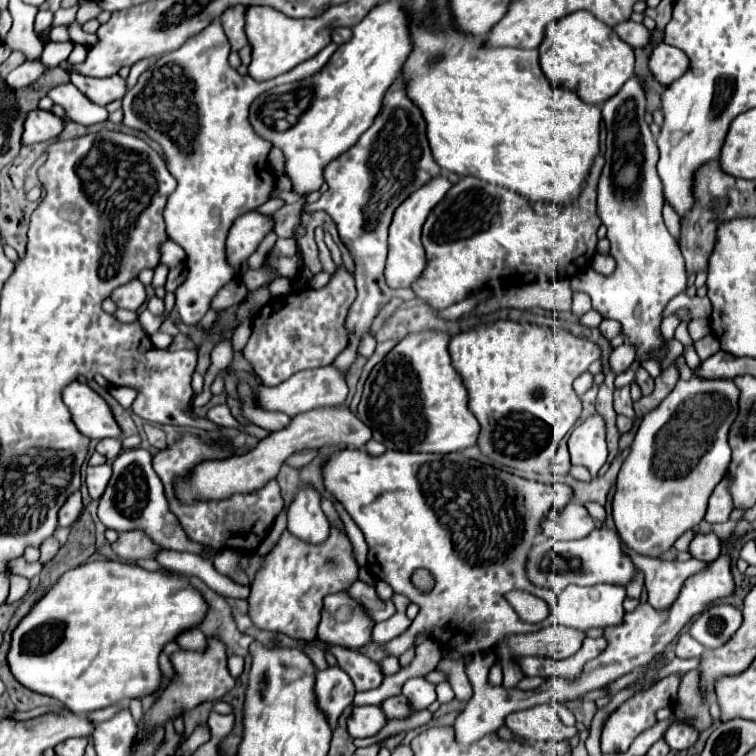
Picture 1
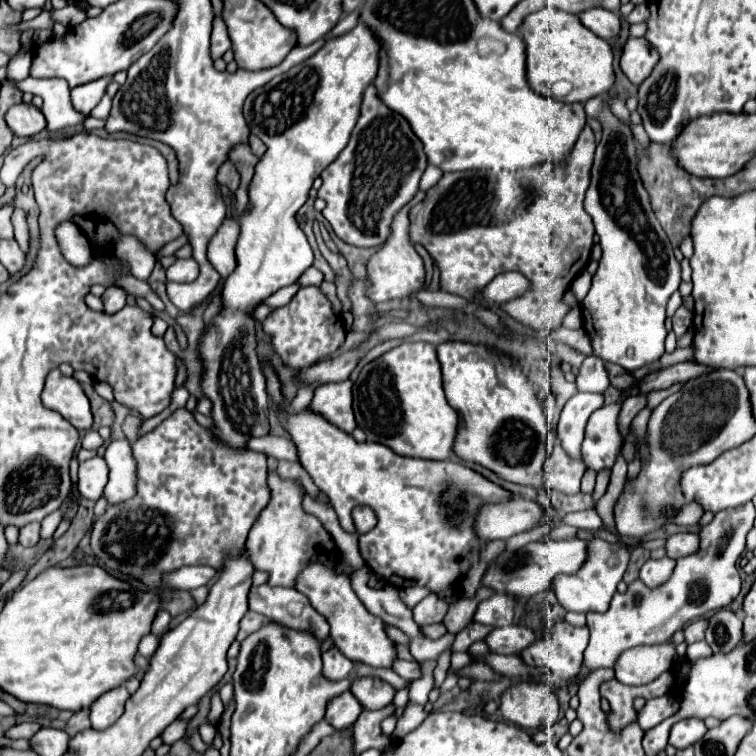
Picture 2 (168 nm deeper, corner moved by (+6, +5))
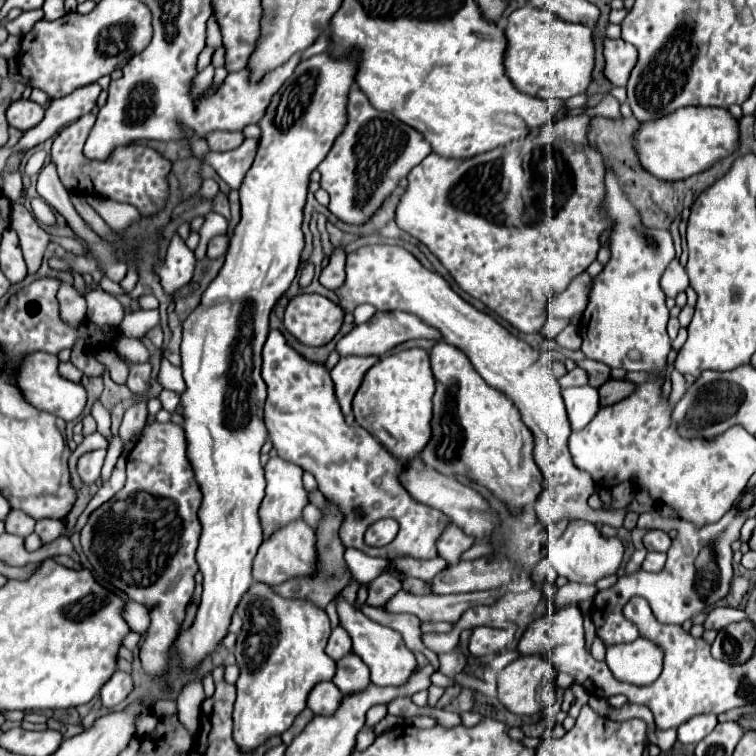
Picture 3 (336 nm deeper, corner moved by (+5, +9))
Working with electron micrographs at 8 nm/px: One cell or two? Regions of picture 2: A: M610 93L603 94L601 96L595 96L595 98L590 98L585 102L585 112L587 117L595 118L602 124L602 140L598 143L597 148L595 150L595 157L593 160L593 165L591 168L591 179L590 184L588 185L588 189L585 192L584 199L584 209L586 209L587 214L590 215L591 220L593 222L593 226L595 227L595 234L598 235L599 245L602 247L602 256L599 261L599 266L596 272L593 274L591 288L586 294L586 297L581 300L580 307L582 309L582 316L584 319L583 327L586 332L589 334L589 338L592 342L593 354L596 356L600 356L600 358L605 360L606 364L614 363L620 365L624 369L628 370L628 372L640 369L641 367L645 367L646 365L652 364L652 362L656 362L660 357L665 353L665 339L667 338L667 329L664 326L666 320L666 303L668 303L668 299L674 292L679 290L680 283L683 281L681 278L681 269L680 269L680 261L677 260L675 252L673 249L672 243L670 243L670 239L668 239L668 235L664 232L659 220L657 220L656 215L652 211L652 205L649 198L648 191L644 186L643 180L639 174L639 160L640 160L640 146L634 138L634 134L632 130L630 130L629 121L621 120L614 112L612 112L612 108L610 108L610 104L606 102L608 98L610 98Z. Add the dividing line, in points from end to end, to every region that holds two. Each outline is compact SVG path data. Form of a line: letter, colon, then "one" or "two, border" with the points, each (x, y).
A: one

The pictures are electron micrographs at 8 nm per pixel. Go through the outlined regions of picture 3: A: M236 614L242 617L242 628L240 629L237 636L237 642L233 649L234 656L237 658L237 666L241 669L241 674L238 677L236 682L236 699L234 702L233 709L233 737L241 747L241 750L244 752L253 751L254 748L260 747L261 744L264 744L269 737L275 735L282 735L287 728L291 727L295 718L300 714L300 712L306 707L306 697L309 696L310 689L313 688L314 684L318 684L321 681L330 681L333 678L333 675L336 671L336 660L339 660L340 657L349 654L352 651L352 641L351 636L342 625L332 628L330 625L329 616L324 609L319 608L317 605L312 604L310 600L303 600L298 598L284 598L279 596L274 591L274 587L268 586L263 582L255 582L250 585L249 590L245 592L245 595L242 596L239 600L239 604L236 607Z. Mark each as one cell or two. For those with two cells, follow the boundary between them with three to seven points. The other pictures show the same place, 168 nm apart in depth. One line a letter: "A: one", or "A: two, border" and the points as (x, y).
A: two, border (332, 628), (329, 632), (324, 651), (335, 661)

